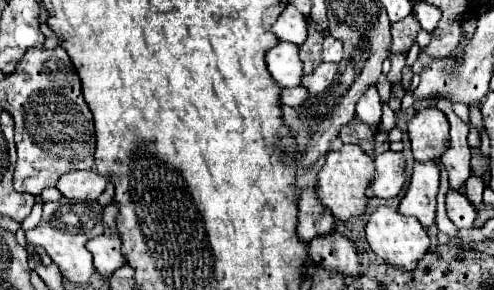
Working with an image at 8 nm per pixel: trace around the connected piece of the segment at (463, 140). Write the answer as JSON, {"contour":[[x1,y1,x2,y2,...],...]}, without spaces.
{"contour":[[441,98,437,102,437,108,447,116,449,124,451,124,451,148,443,154,441,164,445,166,447,174,449,174,449,186,453,190,461,190,465,186,465,182,471,176,471,168,469,168,469,160,471,160,471,148,467,144,467,124,459,120,459,116,453,112,453,102,447,98]]}

